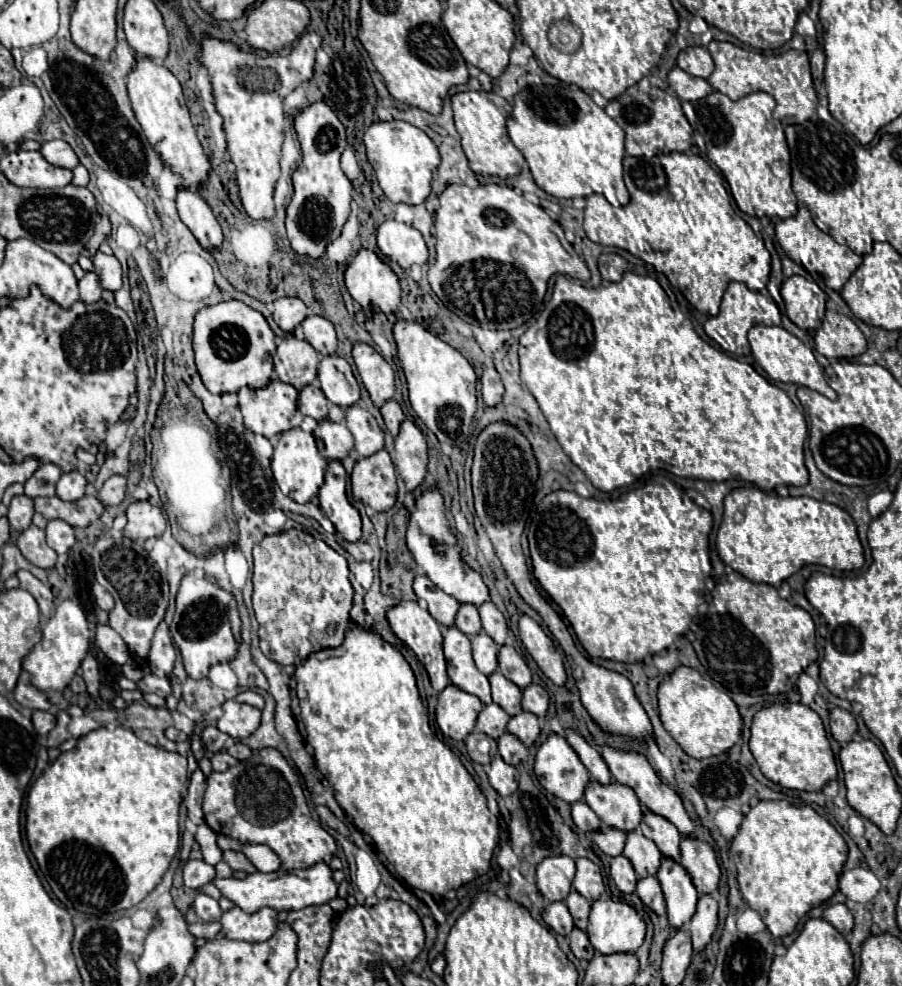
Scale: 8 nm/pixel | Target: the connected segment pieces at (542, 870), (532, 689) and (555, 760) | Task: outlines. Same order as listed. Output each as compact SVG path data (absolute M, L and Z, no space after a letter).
M551 855L537 865L537 889L549 901L563 901L575 877L575 861L569 855Z
M531 683L523 689L523 703L521 705L523 705L525 711L531 711L531 713L535 713L537 717L543 719L547 707L549 707L549 695L541 685Z
M551 733L539 745L535 755L535 775L549 793L567 803L583 799L583 789L589 781L587 767L579 763L571 745L557 733Z

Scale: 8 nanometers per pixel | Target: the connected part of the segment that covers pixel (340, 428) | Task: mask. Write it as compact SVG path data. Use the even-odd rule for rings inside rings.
M321 419L313 435L317 441L319 453L327 459L343 459L349 453L349 449L353 449L353 435L347 431L343 423Z

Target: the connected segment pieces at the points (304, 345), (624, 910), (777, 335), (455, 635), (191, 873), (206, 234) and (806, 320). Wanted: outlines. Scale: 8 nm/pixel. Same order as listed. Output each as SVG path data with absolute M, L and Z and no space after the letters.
M293 333L279 339L273 361L277 377L293 385L297 391L317 379L319 353L305 339L297 339Z
M597 899L591 905L587 935L599 953L633 953L643 943L645 927L643 917L629 903Z
M755 325L749 331L749 343L751 343L751 353L755 357L755 361L761 365L761 369L773 379L773 381L783 381L783 383L795 383L795 385L803 385L809 387L813 391L819 391L821 395L835 399L837 393L829 387L829 383L825 381L823 369L817 363L813 351L801 343L795 335L791 335L789 331L785 331L783 327L775 327L775 325Z
M455 625L443 629L443 647L447 659L449 679L463 691L477 695L485 705L491 703L489 679L483 675L471 657L469 637L463 635Z
M189 859L183 867L183 883L191 889L209 883L213 877L215 877L215 867L205 863L203 859Z
M179 187L177 211L181 221L191 229L191 233L207 251L213 251L213 247L221 245L223 241L221 227L213 215L213 209L201 197L199 191L191 191L189 187Z
M793 275L781 285L781 297L785 301L787 317L799 329L815 331L821 327L827 295L819 289L815 281Z

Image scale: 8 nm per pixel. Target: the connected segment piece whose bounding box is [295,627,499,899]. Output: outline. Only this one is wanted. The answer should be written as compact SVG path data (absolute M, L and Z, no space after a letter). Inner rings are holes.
M355 627L355 629L347 629L343 645L339 645L335 649L323 649L319 653L313 653L307 661L303 661L295 669L295 677L297 677L297 699L299 699L299 707L301 707L301 721L307 729L307 741L313 747L313 757L317 761L315 763L317 769L333 785L335 799L345 809L345 813L353 817L355 827L363 829L363 833L373 841L373 845L395 867L395 873L399 875L399 879L403 879L403 883L411 889L425 891L425 893L433 895L435 899L441 899L447 895L447 891L459 889L461 885L473 881L475 877L485 875L491 869L491 857L493 857L495 847L499 845L497 817L489 811L485 795L481 793L481 789L477 787L477 783L473 781L469 771L463 767L459 757L443 741L439 741L437 735L433 733L433 729L429 727L427 709L421 703L415 675L413 675L409 663L405 661L405 657L393 645L383 641L381 635Z

